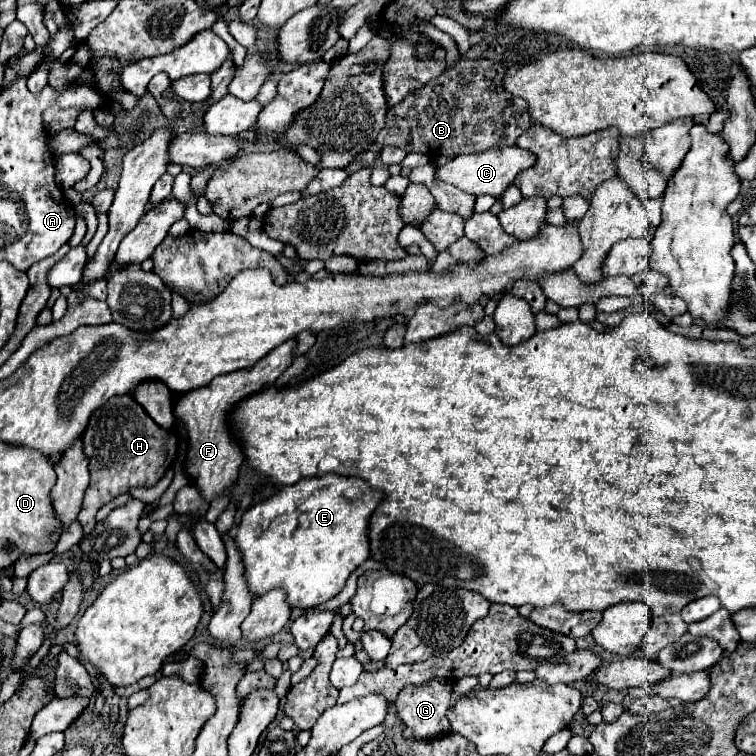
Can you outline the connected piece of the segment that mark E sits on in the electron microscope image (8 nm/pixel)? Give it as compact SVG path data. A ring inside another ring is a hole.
M328 473L324 477L300 479L296 485L282 487L276 495L250 507L242 515L242 521L234 533L234 541L240 549L242 565L244 565L244 579L252 595L258 597L270 589L284 589L286 603L292 609L312 609L336 597L344 589L354 569L370 557L368 535L366 535L368 519L372 511L376 509L376 505L380 503L380 499L382 499L380 491L374 491L362 479L340 477L336 473ZM348 487L360 487L362 495L356 501L346 499L344 491Z

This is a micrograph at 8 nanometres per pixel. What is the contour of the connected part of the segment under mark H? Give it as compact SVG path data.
M122 395L112 397L106 405L92 413L90 423L82 435L82 443L84 455L90 463L90 485L86 489L78 521L84 527L84 535L88 535L96 523L94 517L100 507L134 487L152 487L162 479L174 461L178 437L174 431L158 427L132 395Z

